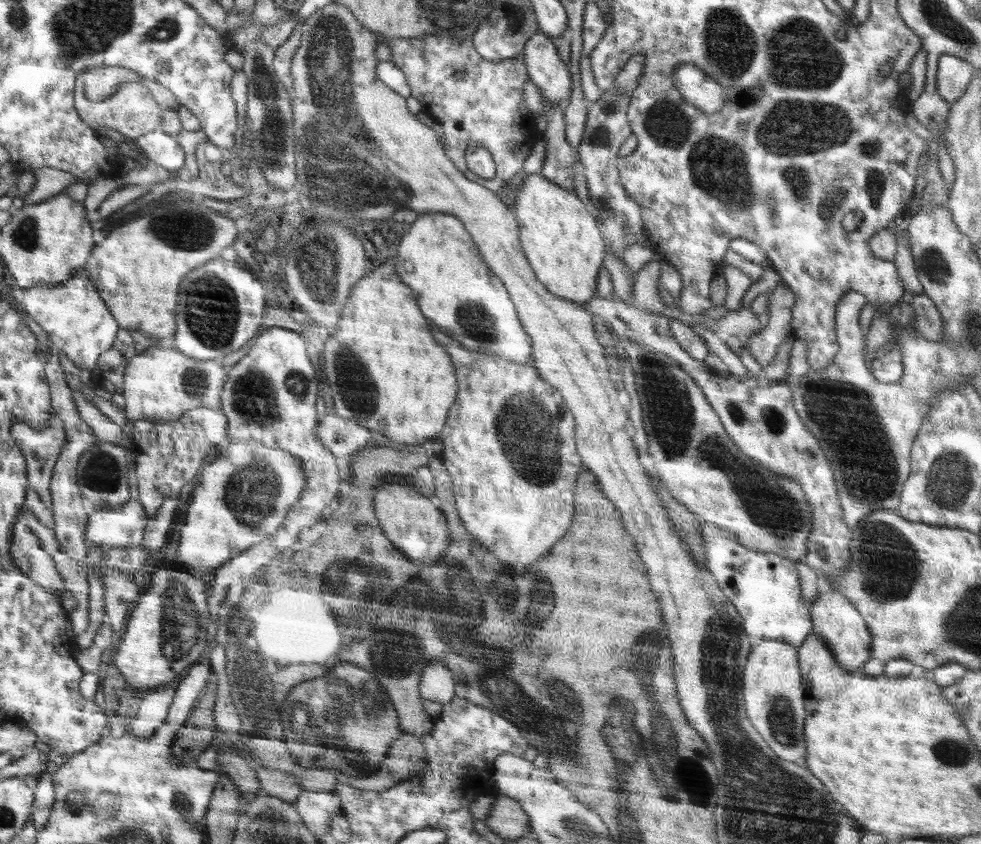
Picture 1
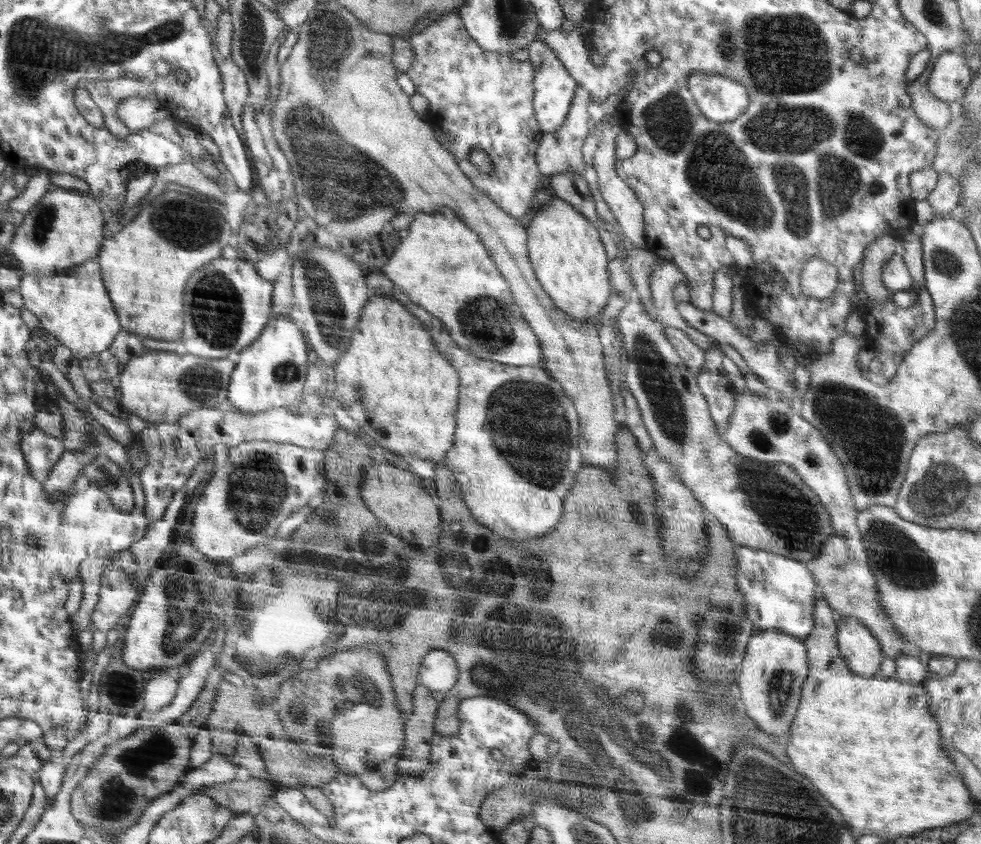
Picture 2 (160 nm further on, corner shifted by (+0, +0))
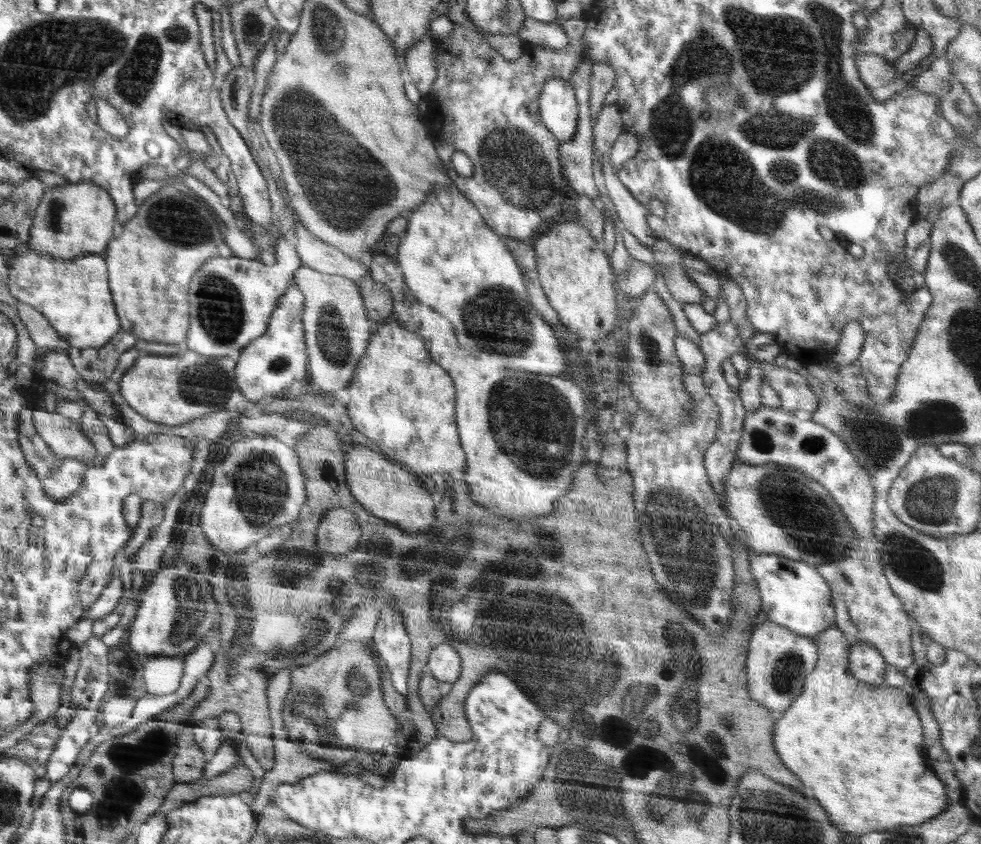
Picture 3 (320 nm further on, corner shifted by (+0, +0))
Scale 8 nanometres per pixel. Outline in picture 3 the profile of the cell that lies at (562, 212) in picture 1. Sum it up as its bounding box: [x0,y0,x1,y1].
[532,218,618,342]

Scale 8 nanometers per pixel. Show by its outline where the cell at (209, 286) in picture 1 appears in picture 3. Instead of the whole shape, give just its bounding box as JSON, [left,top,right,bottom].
[188,235,302,361]

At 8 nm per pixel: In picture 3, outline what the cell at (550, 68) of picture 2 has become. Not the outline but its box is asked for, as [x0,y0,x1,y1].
[539,78,579,142]

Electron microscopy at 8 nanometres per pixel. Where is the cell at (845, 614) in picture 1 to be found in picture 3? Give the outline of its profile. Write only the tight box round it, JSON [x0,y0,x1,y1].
[849,640,887,685]

